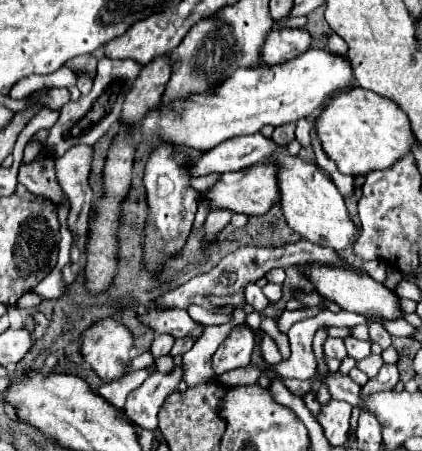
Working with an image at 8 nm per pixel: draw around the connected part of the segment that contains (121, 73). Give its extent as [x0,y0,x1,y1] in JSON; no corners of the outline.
[47,57,141,157]

